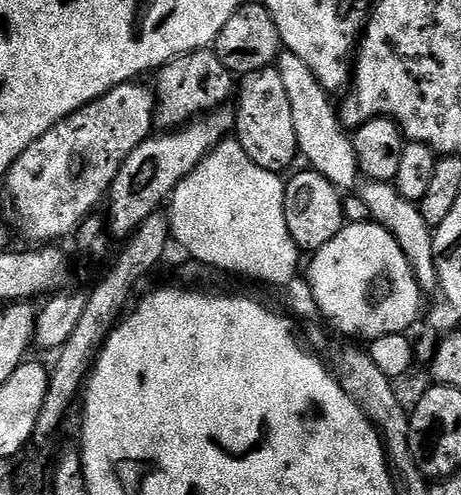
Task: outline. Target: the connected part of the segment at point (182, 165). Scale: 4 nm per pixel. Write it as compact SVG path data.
M221 106L199 115L177 130L155 134L132 149L124 165L120 165L120 173L116 173L108 192L109 234L111 231L119 241L125 241L137 231L138 226L148 221L148 217L159 214L180 181L184 181L184 177L188 177L188 173L192 173L192 169L196 169L196 165L200 165L200 161L204 161L204 157L208 157L208 153L235 130L235 116L233 106Z

